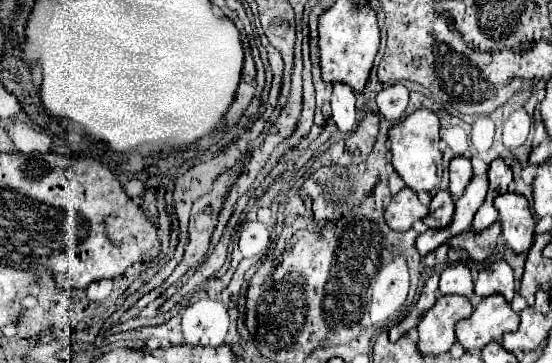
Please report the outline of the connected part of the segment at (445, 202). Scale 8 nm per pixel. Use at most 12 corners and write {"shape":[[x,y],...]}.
{"shape":[[446,190],[432,198],[428,228],[444,228],[452,222],[454,200]]}

